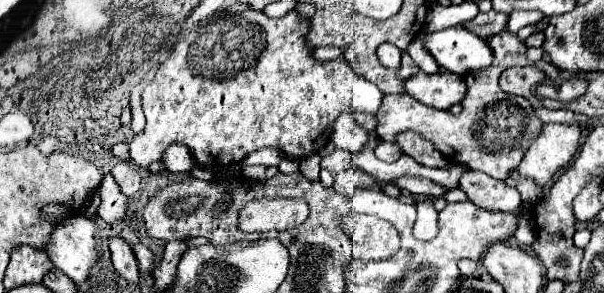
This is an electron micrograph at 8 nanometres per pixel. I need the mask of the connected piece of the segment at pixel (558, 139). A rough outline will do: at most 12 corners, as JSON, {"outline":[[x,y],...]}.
{"outline":[[547,123],[519,171],[545,187],[573,159],[579,123]]}

